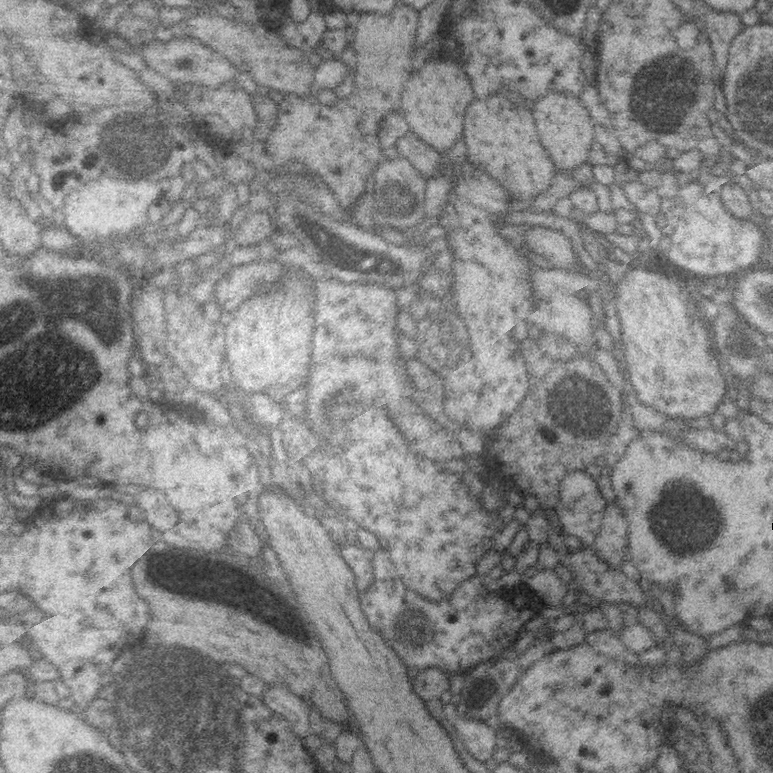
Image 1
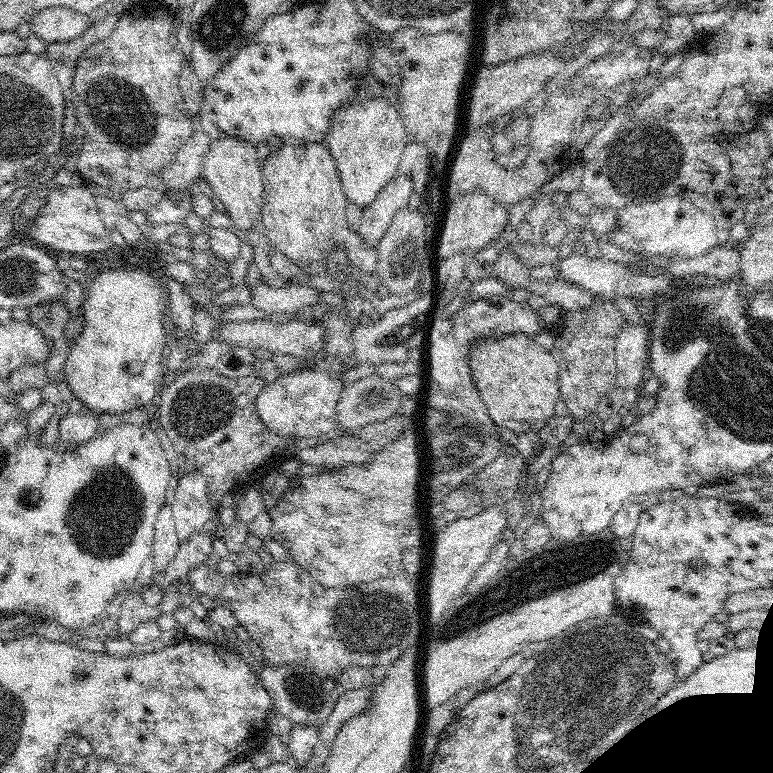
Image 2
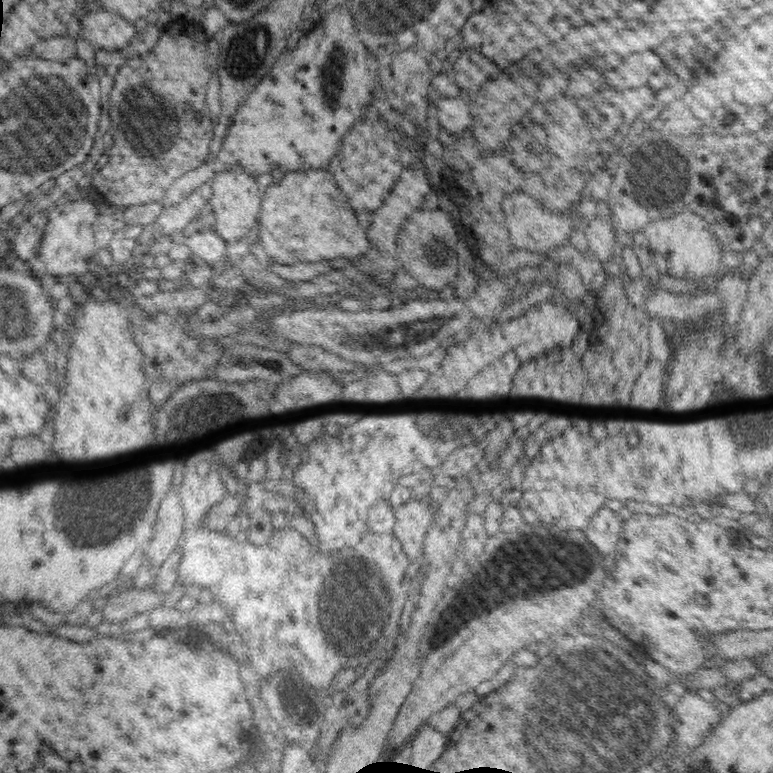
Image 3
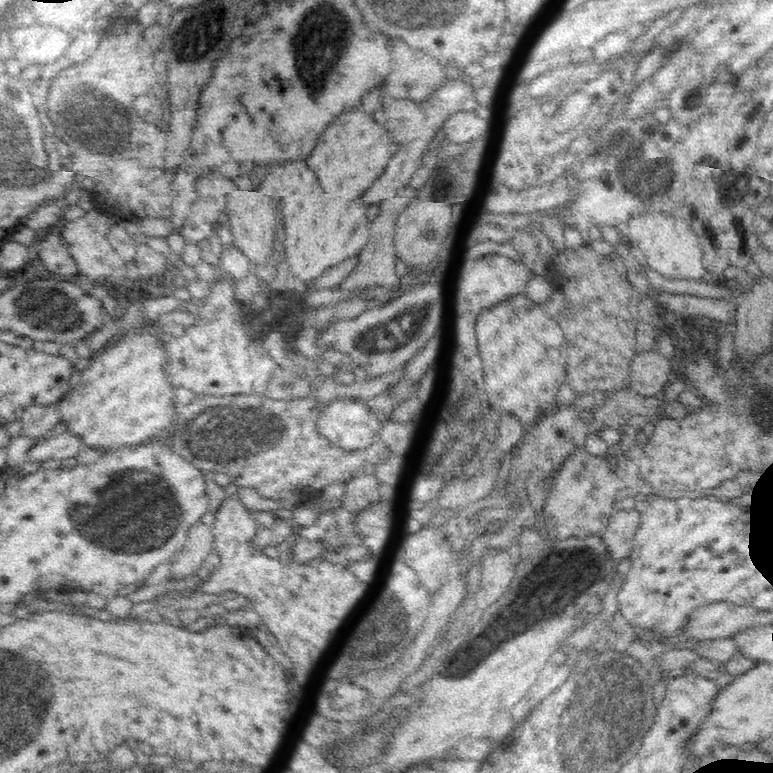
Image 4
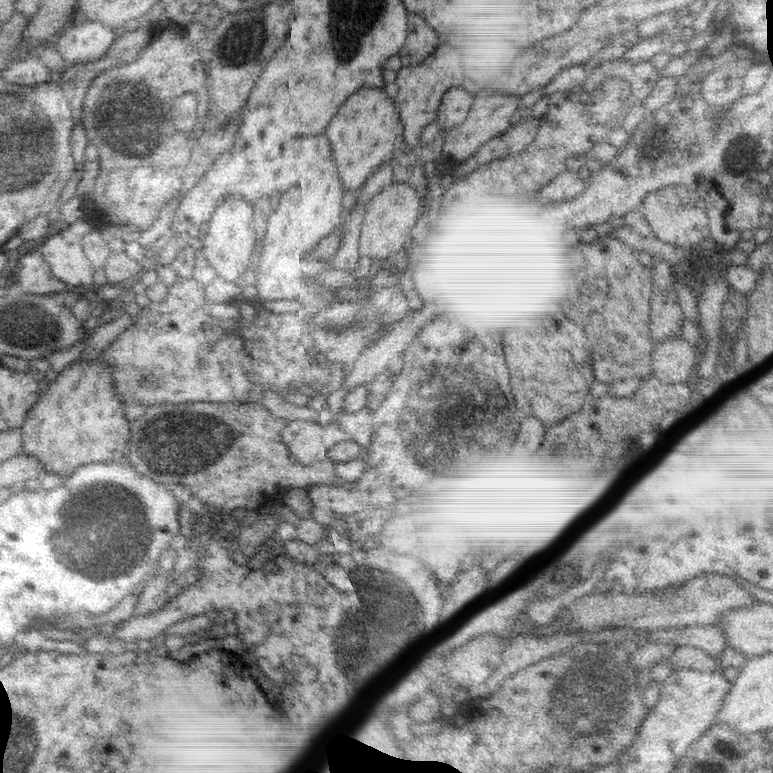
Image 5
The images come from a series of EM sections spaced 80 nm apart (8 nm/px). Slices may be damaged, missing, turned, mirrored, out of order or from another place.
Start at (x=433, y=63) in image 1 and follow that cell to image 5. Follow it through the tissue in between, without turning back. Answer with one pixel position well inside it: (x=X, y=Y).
(x=363, y=132)

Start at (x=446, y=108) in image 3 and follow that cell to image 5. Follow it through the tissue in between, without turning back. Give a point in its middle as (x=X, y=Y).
(x=457, y=104)

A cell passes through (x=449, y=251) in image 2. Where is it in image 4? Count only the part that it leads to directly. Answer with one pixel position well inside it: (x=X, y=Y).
(x=495, y=199)

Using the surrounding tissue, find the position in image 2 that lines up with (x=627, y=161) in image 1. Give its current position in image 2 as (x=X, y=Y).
(x=169, y=183)

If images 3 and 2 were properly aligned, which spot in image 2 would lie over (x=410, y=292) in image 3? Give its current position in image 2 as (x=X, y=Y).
(x=383, y=304)

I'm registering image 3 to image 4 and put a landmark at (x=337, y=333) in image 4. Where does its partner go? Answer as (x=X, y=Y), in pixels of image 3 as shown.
(x=314, y=323)

